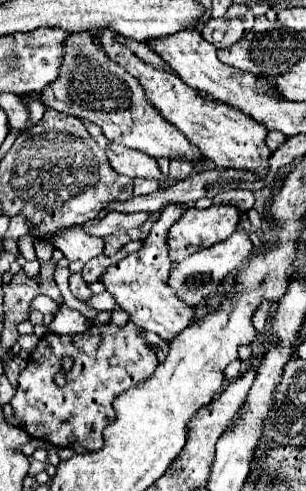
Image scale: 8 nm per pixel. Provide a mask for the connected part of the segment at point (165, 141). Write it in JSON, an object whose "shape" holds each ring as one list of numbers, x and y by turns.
{"shape":[[78,33,66,43,66,63,62,63,58,83,52,83,42,91,42,103,60,113,94,121,106,139,142,151,154,159,184,159,198,169,204,167,204,155,200,149,194,147,174,125,166,123,150,103,146,103,142,85,138,85,130,73,122,71,104,49,98,51,90,39,82,39]]}

